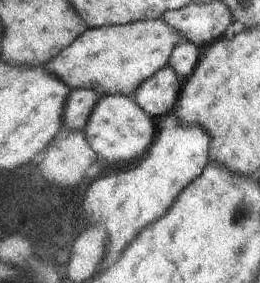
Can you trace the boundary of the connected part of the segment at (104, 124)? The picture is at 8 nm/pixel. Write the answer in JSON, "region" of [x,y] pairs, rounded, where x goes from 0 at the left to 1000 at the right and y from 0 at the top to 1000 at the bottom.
{"region":[[[427,336],[392,343],[365,367],[319,463],[350,523],[427,580],[496,572],[558,544],[558,530],[573,530],[573,516],[581,519],[600,491],[604,442],[608,431],[523,364],[512,339]]]}

